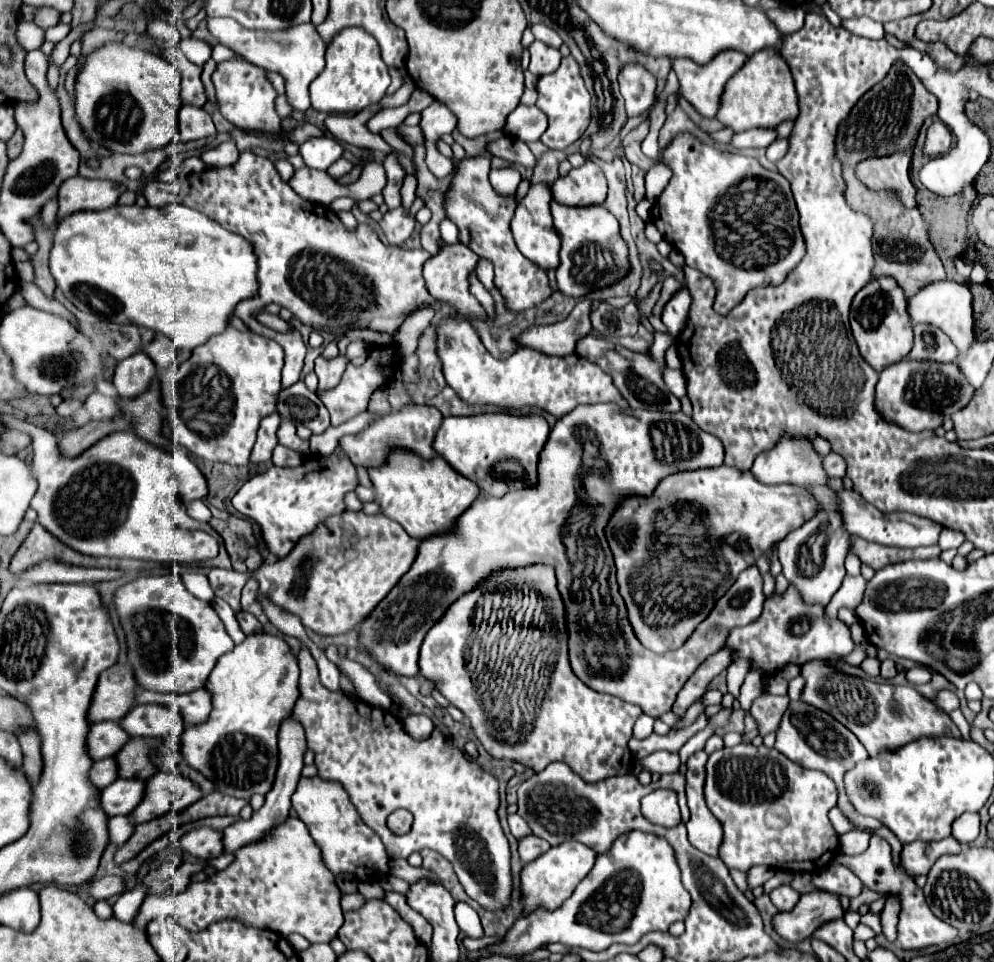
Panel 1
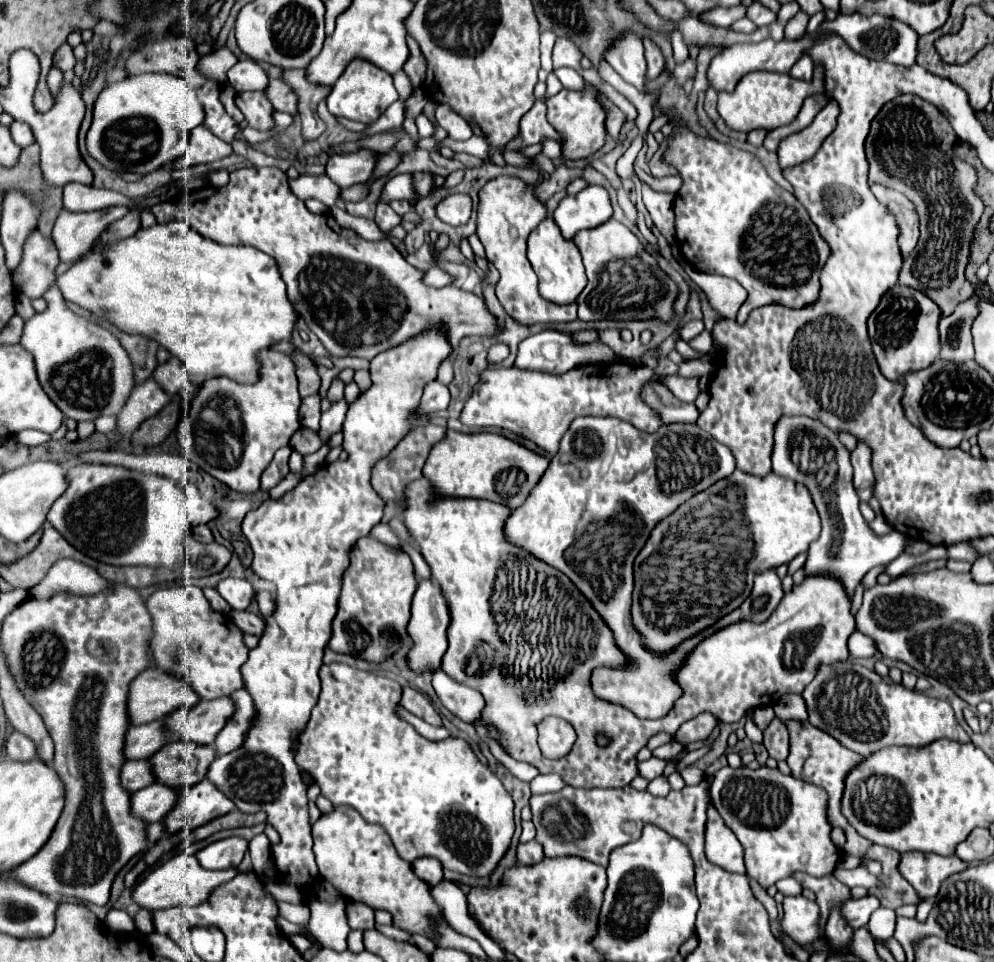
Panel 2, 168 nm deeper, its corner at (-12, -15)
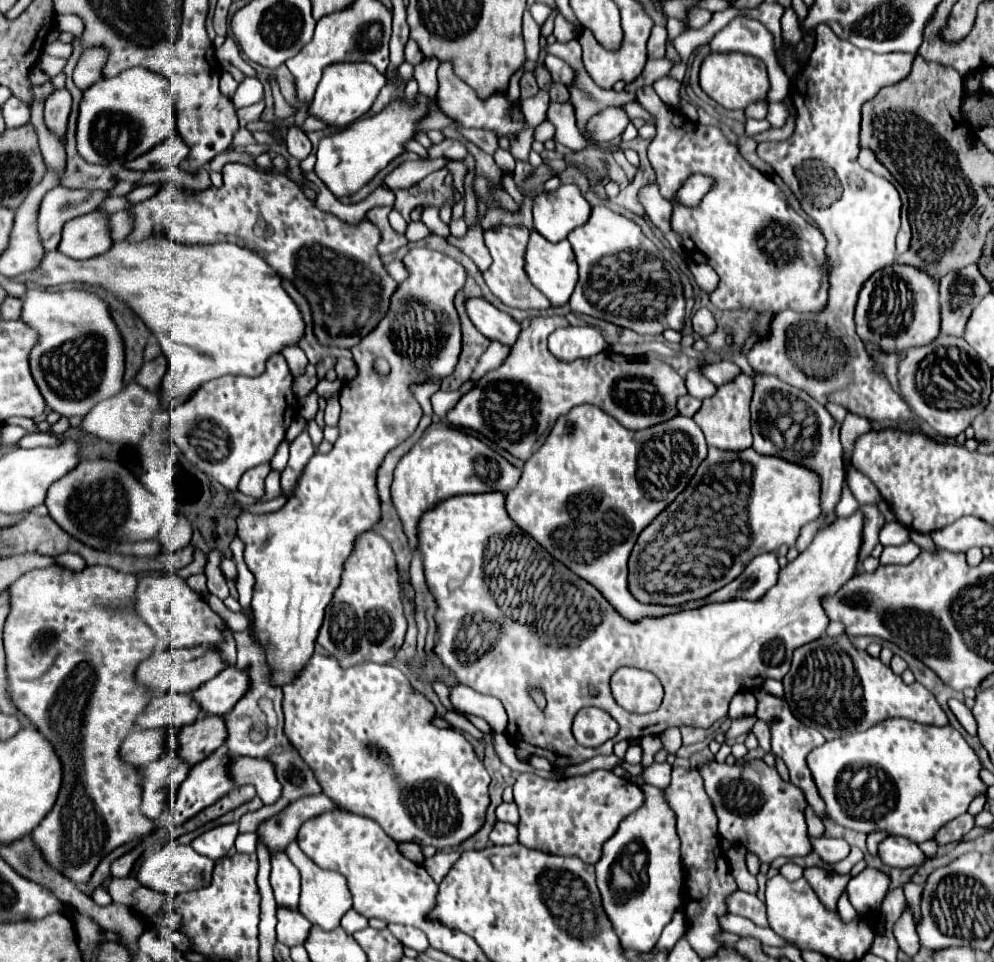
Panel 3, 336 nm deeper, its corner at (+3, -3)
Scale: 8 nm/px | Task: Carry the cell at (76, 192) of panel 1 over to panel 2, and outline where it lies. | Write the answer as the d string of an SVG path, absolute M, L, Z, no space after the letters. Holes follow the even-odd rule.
M110 206L78 214L62 210L52 230L52 240L60 252L60 260L74 262L80 254L92 248L92 244L100 238L100 232L104 232L108 224L120 220L128 212L128 206Z

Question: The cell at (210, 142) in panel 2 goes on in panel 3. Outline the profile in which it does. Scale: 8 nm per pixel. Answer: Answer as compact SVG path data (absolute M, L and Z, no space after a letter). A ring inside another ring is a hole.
M179 134L167 138L165 142L157 144L153 150L149 150L145 156L139 156L133 162L125 162L125 168L129 170L161 170L179 166L181 160L189 154L189 148L181 140Z

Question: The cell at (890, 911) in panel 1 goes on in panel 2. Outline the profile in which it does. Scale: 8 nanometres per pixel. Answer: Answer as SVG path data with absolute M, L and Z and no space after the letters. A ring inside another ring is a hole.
M908 852L908 854L902 854L898 868L900 868L900 874L914 886L920 900L926 900L930 896L936 896L942 880L946 880L956 872L962 872L964 868L968 868L968 864L954 854L944 858L936 854Z

